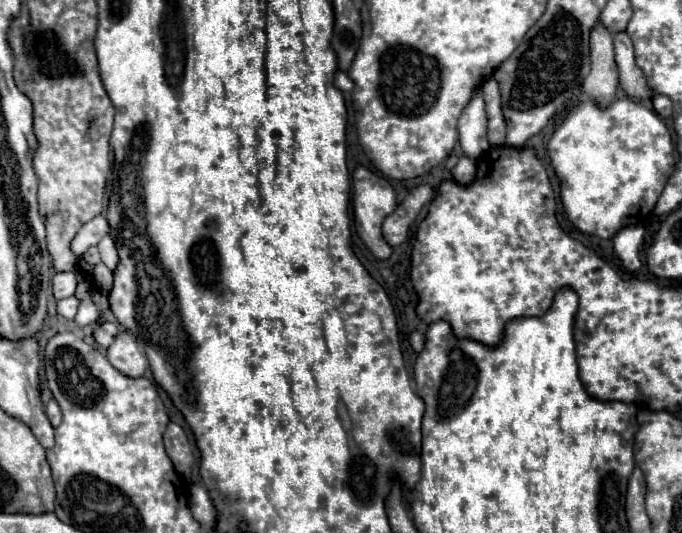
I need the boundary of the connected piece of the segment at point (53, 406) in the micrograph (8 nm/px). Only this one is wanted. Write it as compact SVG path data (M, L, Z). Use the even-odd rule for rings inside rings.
M53 398L47 402L45 412L47 412L47 418L51 420L51 424L53 426L59 426L59 422L61 422L61 408L59 408L59 404Z

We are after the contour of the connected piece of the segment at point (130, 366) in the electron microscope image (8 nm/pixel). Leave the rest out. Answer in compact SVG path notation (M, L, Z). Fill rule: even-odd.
M119 332L115 336L113 344L107 348L107 358L119 372L131 378L143 376L143 372L147 370L147 358L129 332Z

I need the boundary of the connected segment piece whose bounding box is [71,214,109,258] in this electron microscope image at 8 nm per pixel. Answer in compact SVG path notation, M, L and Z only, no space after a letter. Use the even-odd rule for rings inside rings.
M95 216L93 220L89 220L79 232L77 232L77 236L73 238L73 242L71 242L71 252L77 256L77 258L81 258L85 252L87 252L87 248L91 248L91 246L95 246L105 234L109 232L109 224L107 224L107 220L105 220L105 216Z

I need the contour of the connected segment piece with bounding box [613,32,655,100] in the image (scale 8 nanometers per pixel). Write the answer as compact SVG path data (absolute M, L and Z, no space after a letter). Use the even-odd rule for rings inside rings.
M619 32L613 36L615 42L615 62L619 72L619 86L625 90L629 98L635 100L651 100L655 92L651 92L647 78L643 76L643 70L635 64L635 50L633 42L625 32Z

